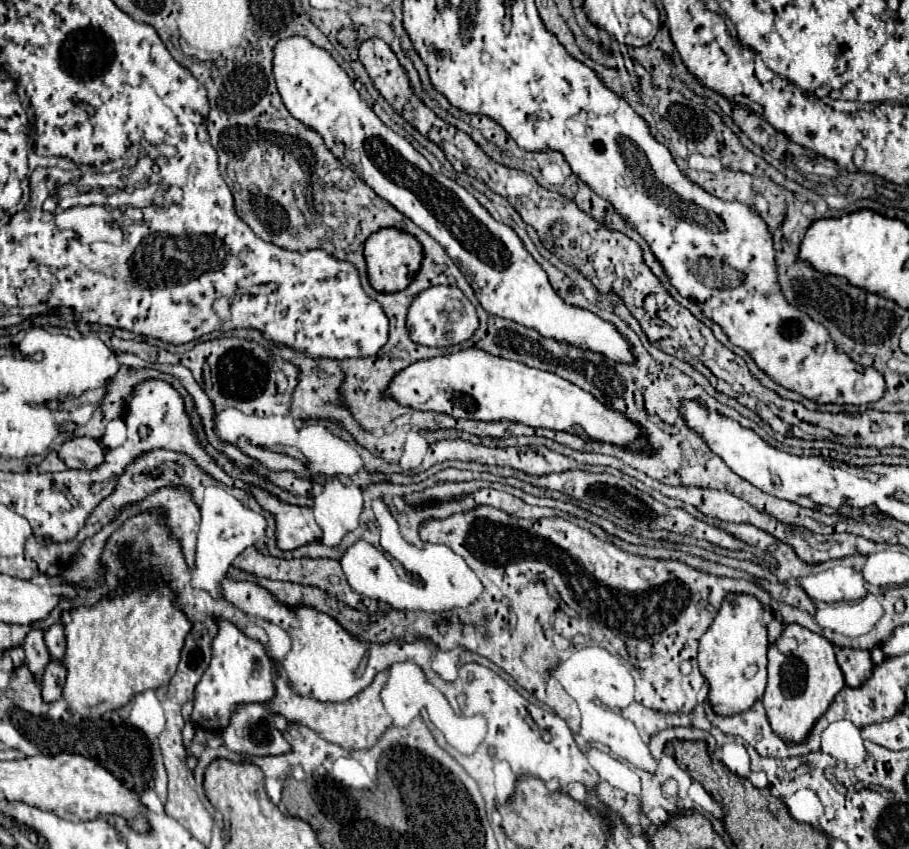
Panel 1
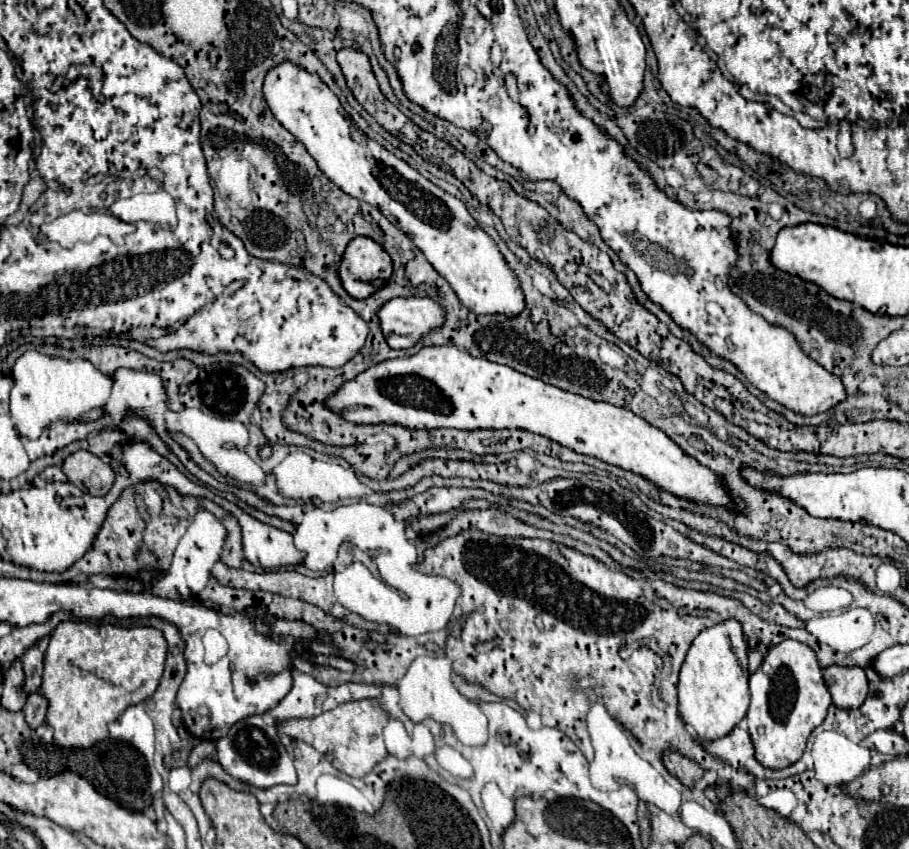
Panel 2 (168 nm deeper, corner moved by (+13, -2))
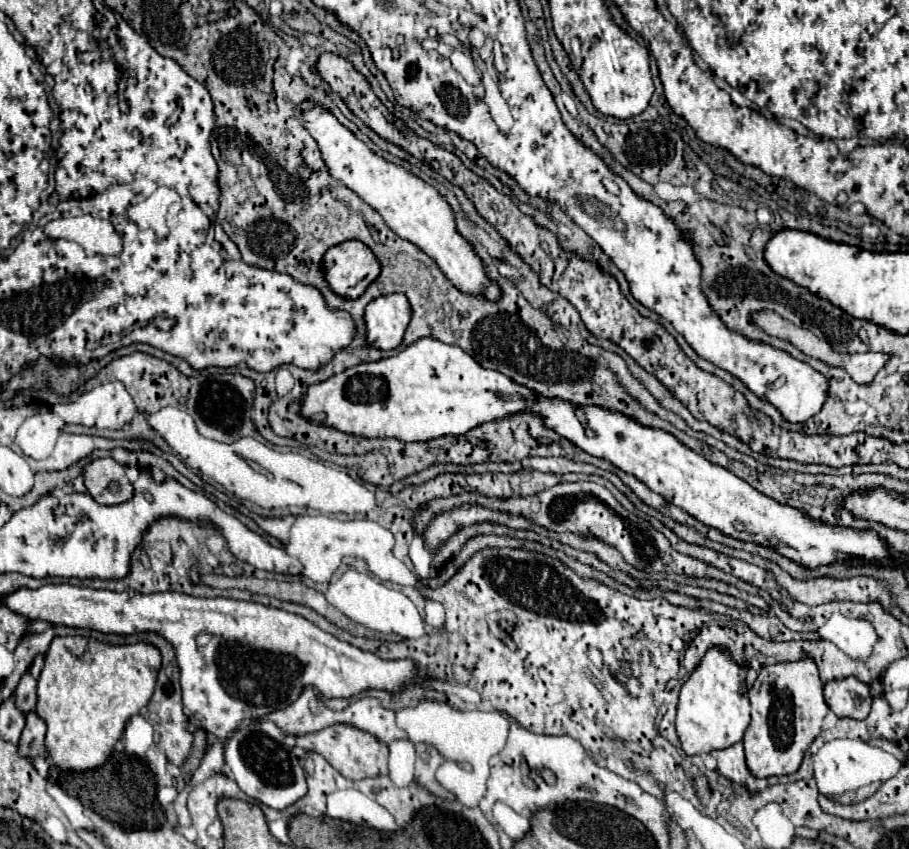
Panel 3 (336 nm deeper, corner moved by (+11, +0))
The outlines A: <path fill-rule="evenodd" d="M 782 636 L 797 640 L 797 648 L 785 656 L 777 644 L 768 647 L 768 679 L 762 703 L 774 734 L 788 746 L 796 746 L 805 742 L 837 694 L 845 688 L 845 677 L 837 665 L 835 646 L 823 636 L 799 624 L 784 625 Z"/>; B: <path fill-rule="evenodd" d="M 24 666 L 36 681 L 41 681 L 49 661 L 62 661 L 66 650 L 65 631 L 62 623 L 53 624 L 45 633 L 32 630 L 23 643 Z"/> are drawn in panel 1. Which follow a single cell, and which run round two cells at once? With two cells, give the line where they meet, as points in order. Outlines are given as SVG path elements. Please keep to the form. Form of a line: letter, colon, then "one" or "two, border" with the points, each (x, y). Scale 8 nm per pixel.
A: one
B: two, border (44, 633), (42, 637), (50, 660)

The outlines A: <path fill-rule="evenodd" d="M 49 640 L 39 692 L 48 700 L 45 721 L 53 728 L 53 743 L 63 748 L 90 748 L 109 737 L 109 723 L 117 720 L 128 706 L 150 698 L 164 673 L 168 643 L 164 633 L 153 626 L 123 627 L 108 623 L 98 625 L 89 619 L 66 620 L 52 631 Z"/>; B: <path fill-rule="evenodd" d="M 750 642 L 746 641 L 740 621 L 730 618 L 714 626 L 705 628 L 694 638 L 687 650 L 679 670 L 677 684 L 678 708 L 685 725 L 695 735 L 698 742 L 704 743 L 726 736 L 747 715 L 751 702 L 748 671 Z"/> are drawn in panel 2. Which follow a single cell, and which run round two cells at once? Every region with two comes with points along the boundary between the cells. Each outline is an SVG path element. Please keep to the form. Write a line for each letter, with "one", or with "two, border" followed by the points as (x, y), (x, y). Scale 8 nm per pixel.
A: one
B: one

